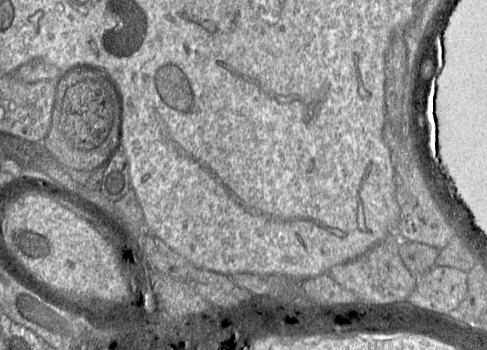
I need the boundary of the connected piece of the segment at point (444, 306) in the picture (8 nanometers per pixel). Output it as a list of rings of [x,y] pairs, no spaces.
[[[433,266],[416,278],[416,288],[407,298],[414,305],[434,313],[448,314],[467,294],[467,273],[453,267]]]

